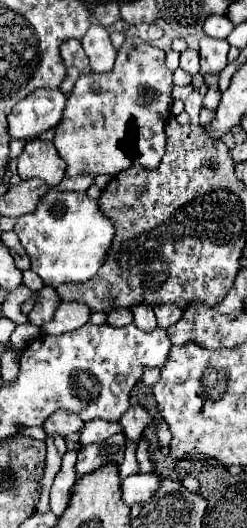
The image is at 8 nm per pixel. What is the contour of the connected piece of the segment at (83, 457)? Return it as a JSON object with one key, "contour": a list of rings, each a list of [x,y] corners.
{"contour":[[[124,433],[112,435],[102,443],[84,445],[78,453],[78,461],[74,465],[76,475],[92,473],[102,465],[122,465],[124,461]]]}

